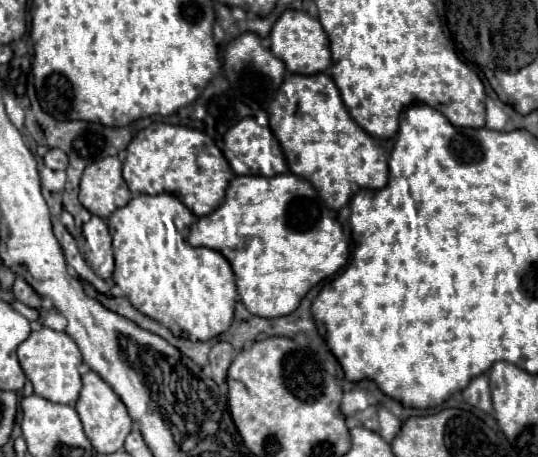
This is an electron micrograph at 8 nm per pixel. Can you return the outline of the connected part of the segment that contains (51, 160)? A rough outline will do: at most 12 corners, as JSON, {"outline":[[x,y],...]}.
{"outline":[[49,149],[43,157],[53,171],[67,167],[67,155],[61,149]]}

